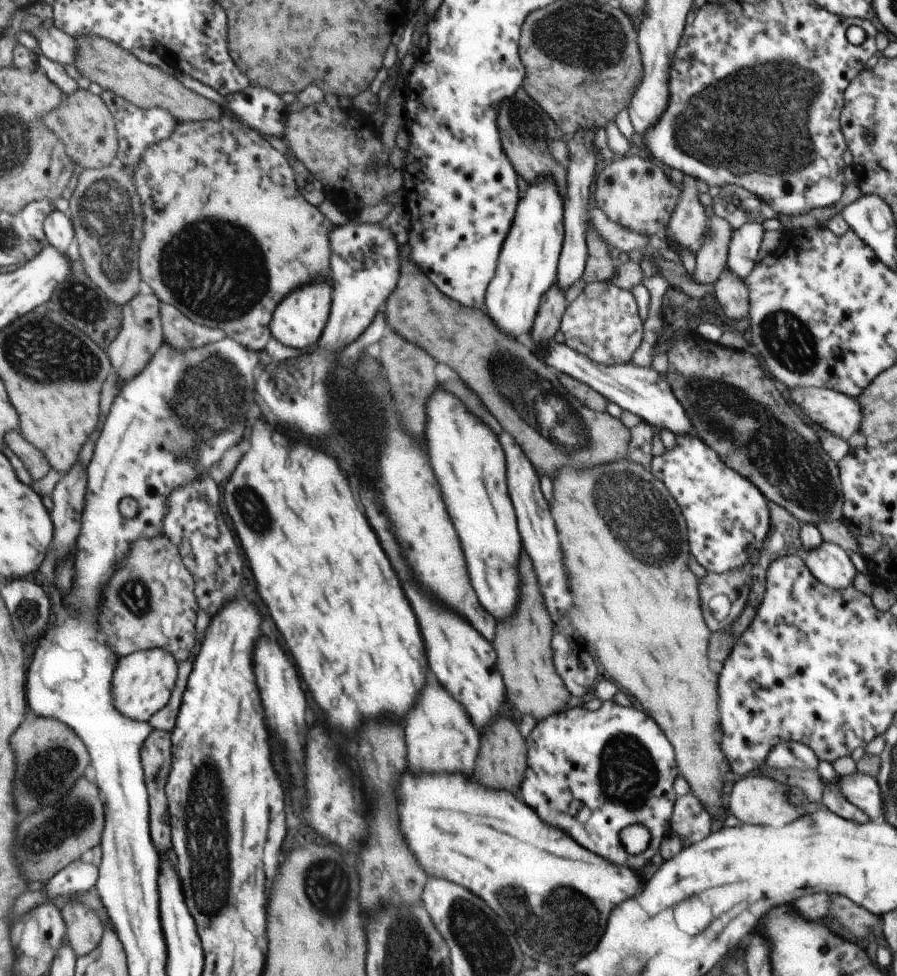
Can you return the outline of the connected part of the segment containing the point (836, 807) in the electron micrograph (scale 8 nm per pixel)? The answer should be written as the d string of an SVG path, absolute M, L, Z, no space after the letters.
M826 760L817 762L816 773L822 780L822 807L836 813L837 816L847 820L863 824L869 821L869 817L862 813L859 808L845 800L844 796L838 793L838 776L832 771L830 763Z

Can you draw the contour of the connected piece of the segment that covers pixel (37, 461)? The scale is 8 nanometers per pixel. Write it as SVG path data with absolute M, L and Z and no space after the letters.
M13 429L5 435L5 442L21 458L34 480L41 480L49 474L51 464L45 453L25 438L20 429Z

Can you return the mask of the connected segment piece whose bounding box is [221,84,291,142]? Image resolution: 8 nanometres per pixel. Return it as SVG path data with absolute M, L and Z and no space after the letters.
M252 84L245 92L224 99L225 102L221 105L223 111L234 114L262 135L276 136L287 142L286 132L291 114L289 103L272 87Z

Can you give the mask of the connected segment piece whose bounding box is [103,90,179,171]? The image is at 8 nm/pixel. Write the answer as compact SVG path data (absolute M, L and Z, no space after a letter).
M103 91L103 100L113 108L113 116L117 116L117 130L120 136L120 151L117 162L125 166L129 171L139 167L144 154L157 143L167 140L179 126L176 116L165 107L153 107L142 109L116 92Z

